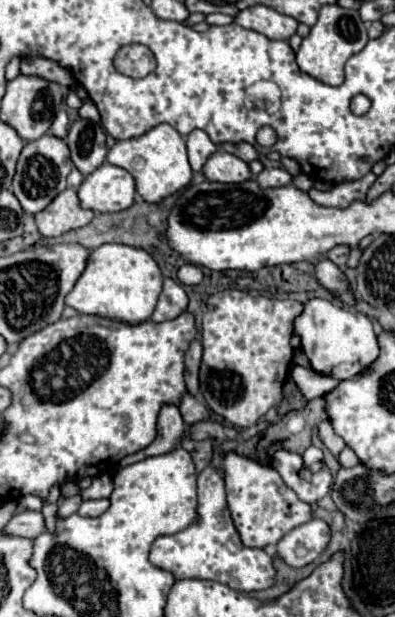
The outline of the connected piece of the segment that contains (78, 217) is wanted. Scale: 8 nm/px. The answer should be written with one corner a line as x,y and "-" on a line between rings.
65,189
51,201
49,207
35,215
35,223
43,237
59,237
71,229
85,227
91,219
93,211
79,207
75,189

